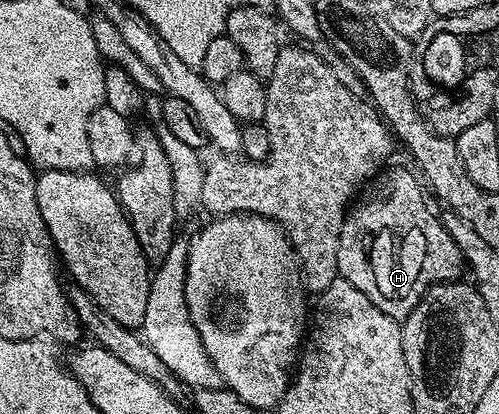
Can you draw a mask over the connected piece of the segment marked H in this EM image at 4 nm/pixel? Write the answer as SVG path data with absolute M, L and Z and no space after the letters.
M383 168L369 182L370 194L347 212L338 248L338 272L352 286L366 293L385 315L404 319L433 285L443 285L446 281L456 281L463 276L464 258L460 247L456 247L452 235L448 235L436 213L434 217L433 211L426 206L427 194L419 178L414 178L406 169L390 168Z

